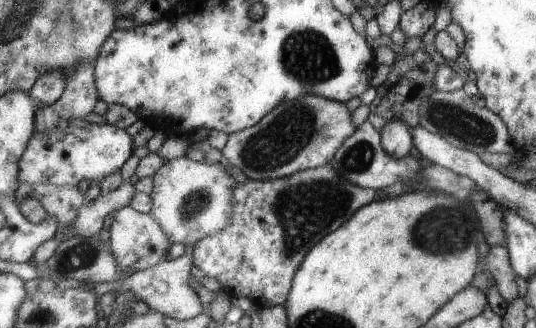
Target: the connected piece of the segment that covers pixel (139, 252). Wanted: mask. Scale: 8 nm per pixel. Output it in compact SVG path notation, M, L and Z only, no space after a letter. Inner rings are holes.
M129 205L117 210L109 232L109 248L118 266L124 270L139 271L157 265L166 260L166 253L172 245L166 231L151 212L141 213Z

